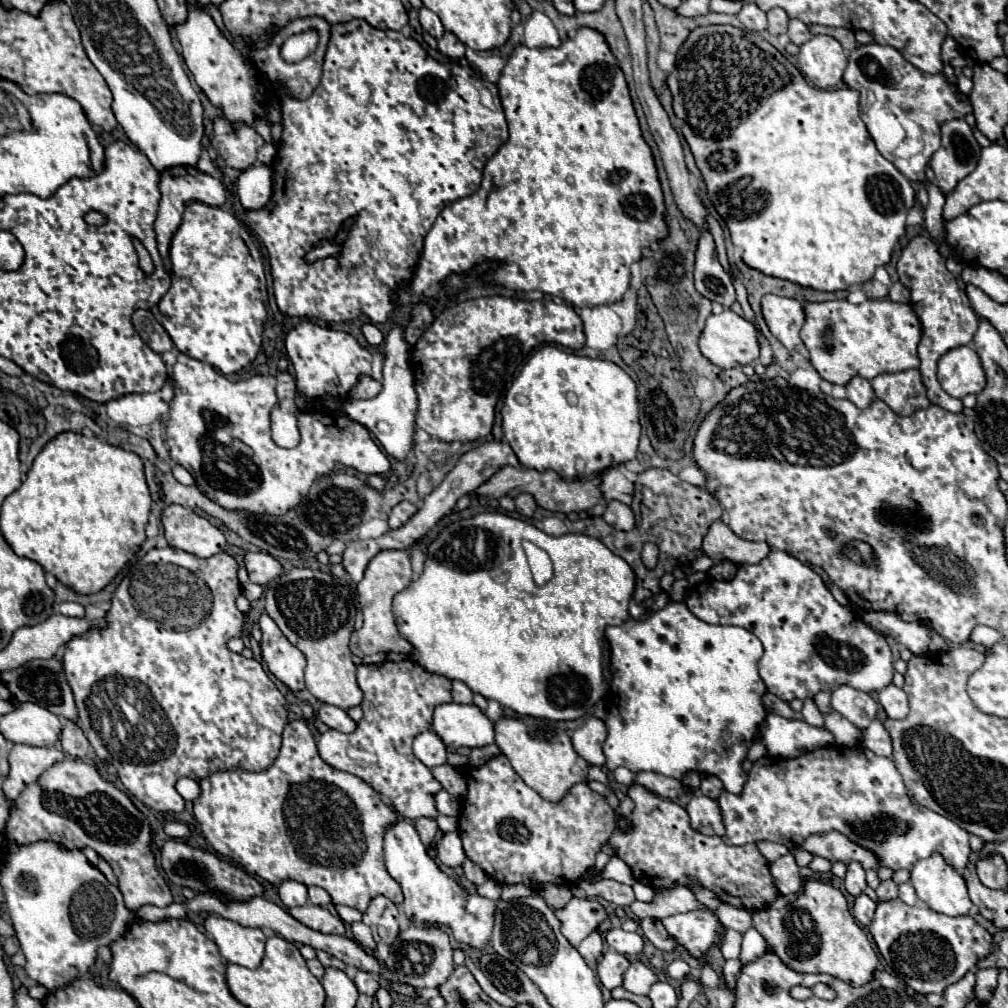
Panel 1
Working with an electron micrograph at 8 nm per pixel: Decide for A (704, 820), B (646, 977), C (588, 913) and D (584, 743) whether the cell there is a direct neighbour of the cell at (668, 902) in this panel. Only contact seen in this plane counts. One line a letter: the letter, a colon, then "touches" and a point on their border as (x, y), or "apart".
A: apart
B: apart
C: apart
D: apart

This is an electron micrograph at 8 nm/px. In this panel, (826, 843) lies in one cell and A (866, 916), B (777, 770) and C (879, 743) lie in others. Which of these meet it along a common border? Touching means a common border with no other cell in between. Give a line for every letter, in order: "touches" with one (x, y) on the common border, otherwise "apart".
A: apart
B: touches (846, 838)
C: apart

